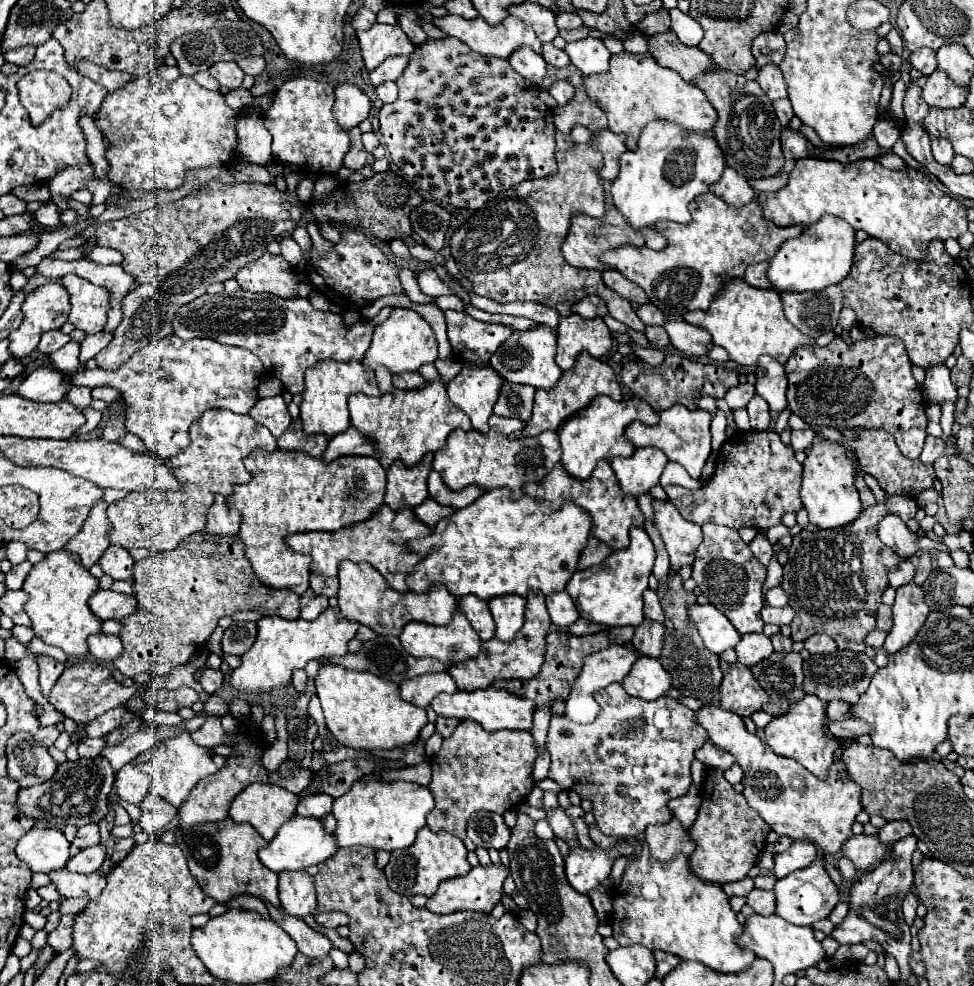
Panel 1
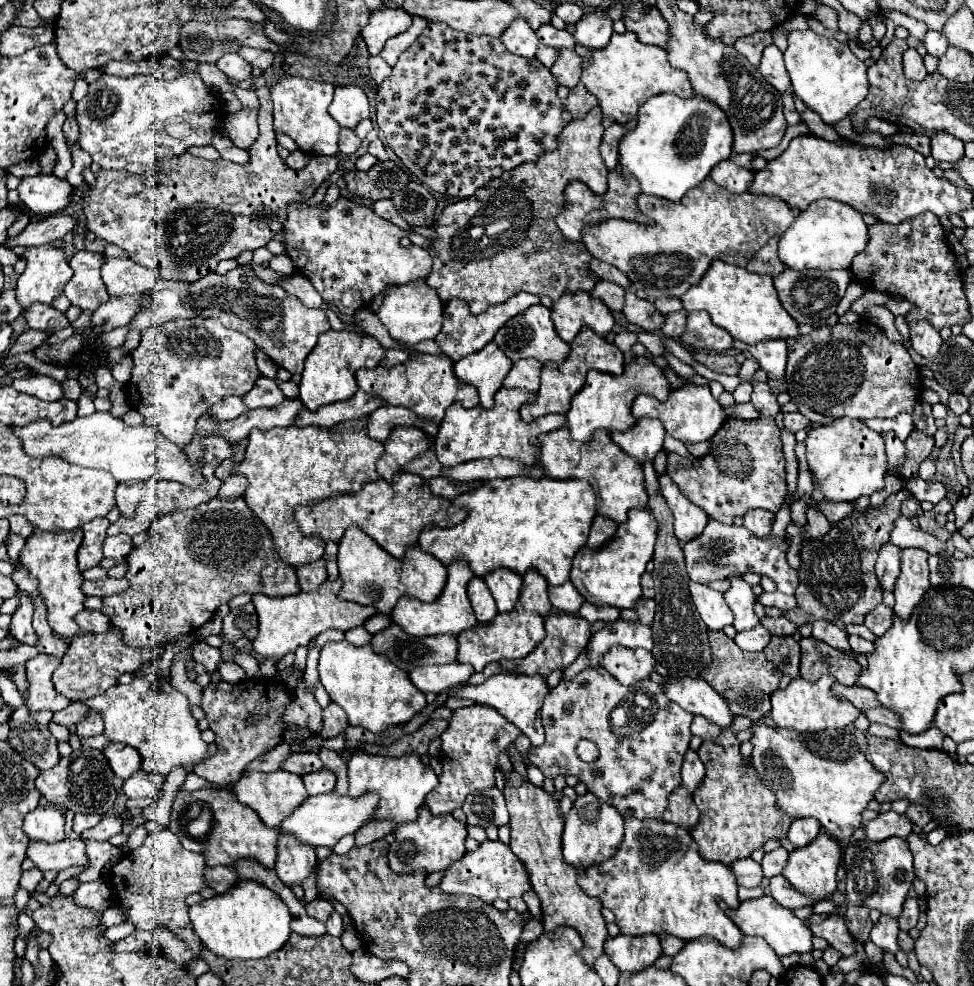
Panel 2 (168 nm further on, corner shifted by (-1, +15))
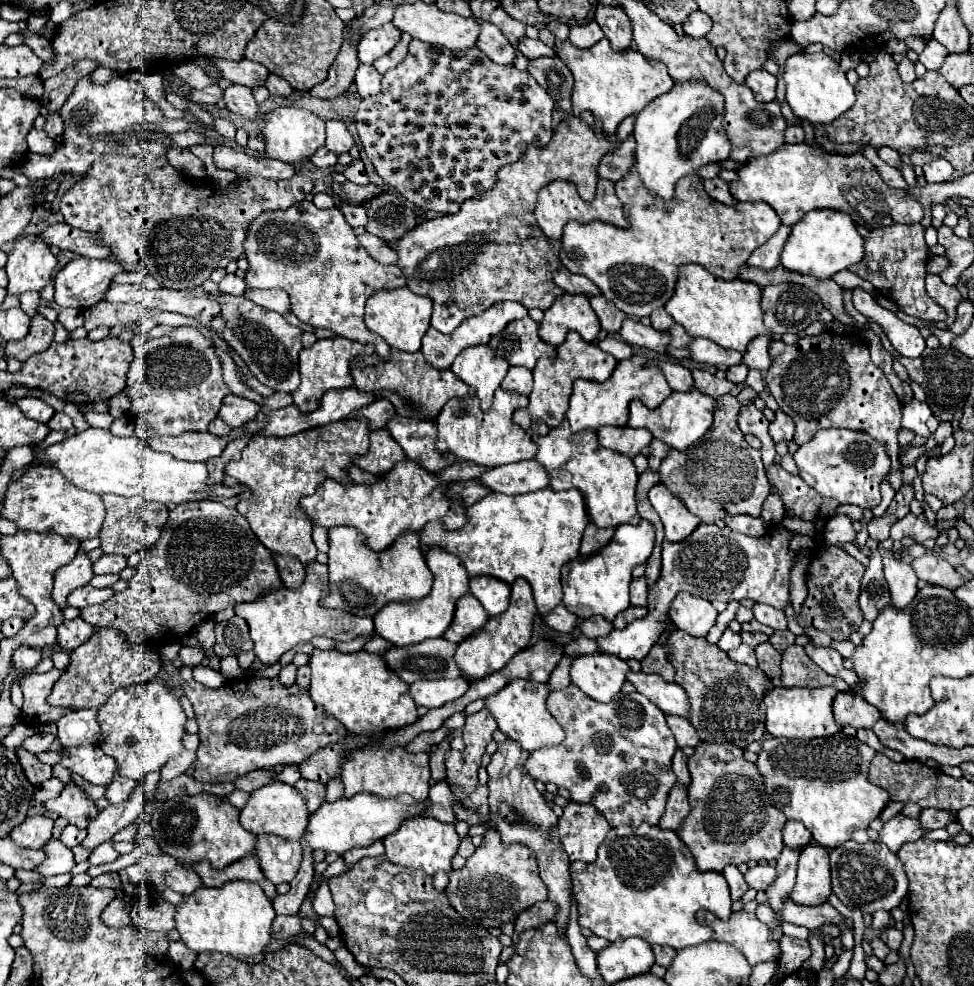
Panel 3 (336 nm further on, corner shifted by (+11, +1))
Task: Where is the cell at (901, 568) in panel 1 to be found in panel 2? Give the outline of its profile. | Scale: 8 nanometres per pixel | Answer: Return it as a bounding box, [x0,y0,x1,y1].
[876,542,902,590]

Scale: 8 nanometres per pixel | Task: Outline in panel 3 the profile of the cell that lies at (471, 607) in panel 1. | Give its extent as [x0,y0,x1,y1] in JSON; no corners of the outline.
[442,594,488,644]

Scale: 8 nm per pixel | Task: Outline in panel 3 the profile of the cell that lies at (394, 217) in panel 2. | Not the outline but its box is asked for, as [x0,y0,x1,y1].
[340,202,368,228]

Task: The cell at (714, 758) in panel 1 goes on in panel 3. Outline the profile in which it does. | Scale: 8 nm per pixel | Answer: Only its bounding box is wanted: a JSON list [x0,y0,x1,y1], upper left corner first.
[666,716,700,748]

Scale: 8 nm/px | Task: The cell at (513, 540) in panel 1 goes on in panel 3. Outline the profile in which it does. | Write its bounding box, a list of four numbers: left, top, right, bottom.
[420,488,586,618]

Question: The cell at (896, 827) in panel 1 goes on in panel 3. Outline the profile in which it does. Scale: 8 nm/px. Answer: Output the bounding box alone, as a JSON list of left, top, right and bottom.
[918,808,958,830]

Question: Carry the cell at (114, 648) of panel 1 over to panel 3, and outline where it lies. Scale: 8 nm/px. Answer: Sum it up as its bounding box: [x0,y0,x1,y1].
[58,616,94,652]

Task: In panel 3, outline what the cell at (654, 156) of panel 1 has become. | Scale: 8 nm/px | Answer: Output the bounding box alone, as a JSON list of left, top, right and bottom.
[634,80,732,200]

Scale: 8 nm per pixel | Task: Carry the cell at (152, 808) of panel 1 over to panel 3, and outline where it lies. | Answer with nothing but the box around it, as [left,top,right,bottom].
[106,776,138,804]

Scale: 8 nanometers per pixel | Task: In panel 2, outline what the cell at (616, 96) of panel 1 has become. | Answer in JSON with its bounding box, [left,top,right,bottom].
[576,32,694,124]

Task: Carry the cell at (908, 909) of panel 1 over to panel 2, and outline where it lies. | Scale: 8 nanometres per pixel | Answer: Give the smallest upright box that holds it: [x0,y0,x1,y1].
[900,896,920,930]

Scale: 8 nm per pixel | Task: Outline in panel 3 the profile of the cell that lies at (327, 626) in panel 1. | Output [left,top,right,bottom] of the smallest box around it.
[234,562,374,666]

